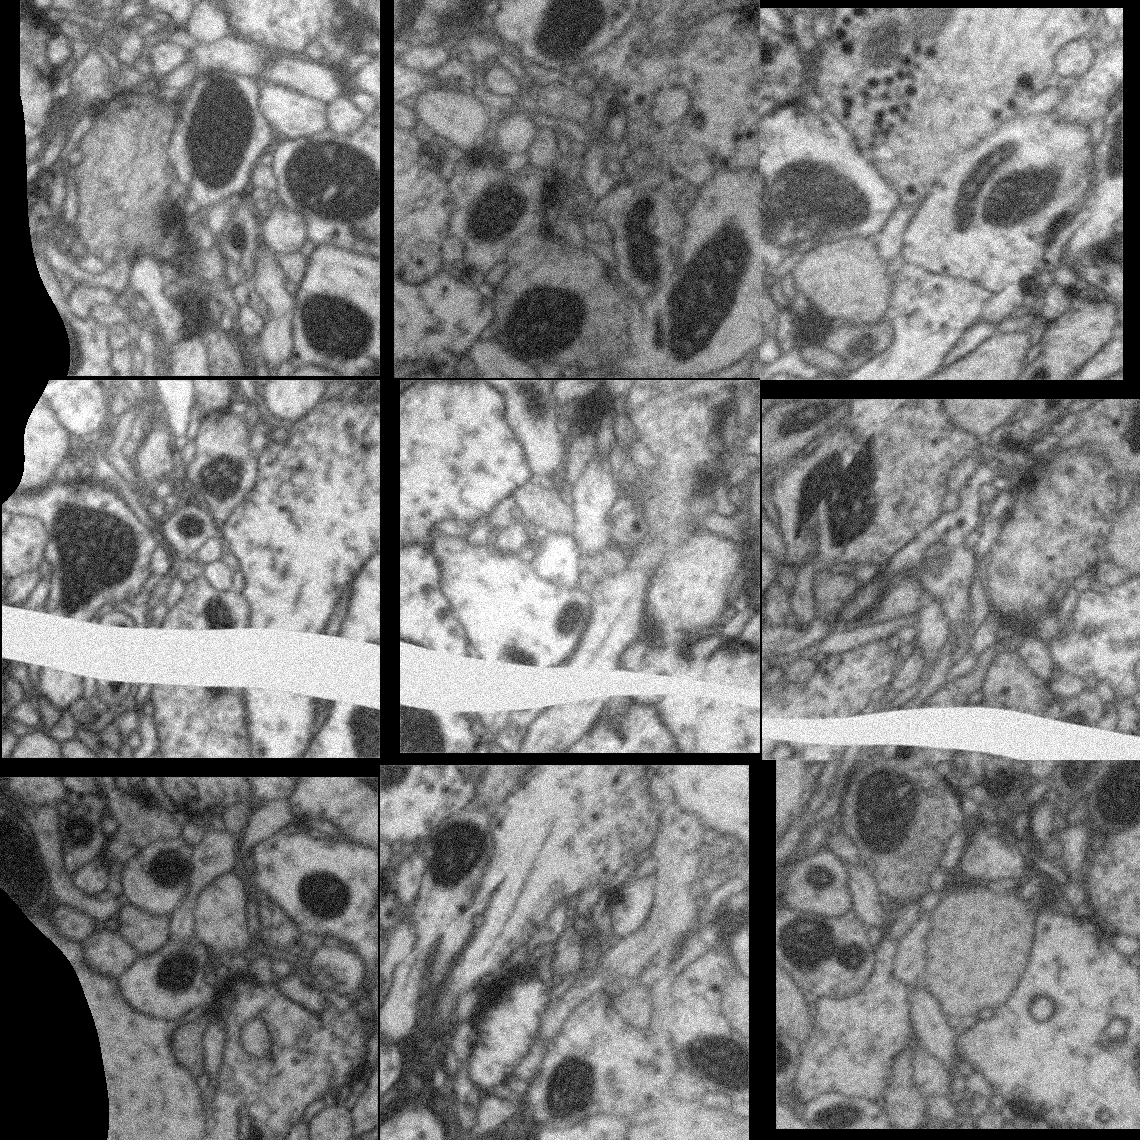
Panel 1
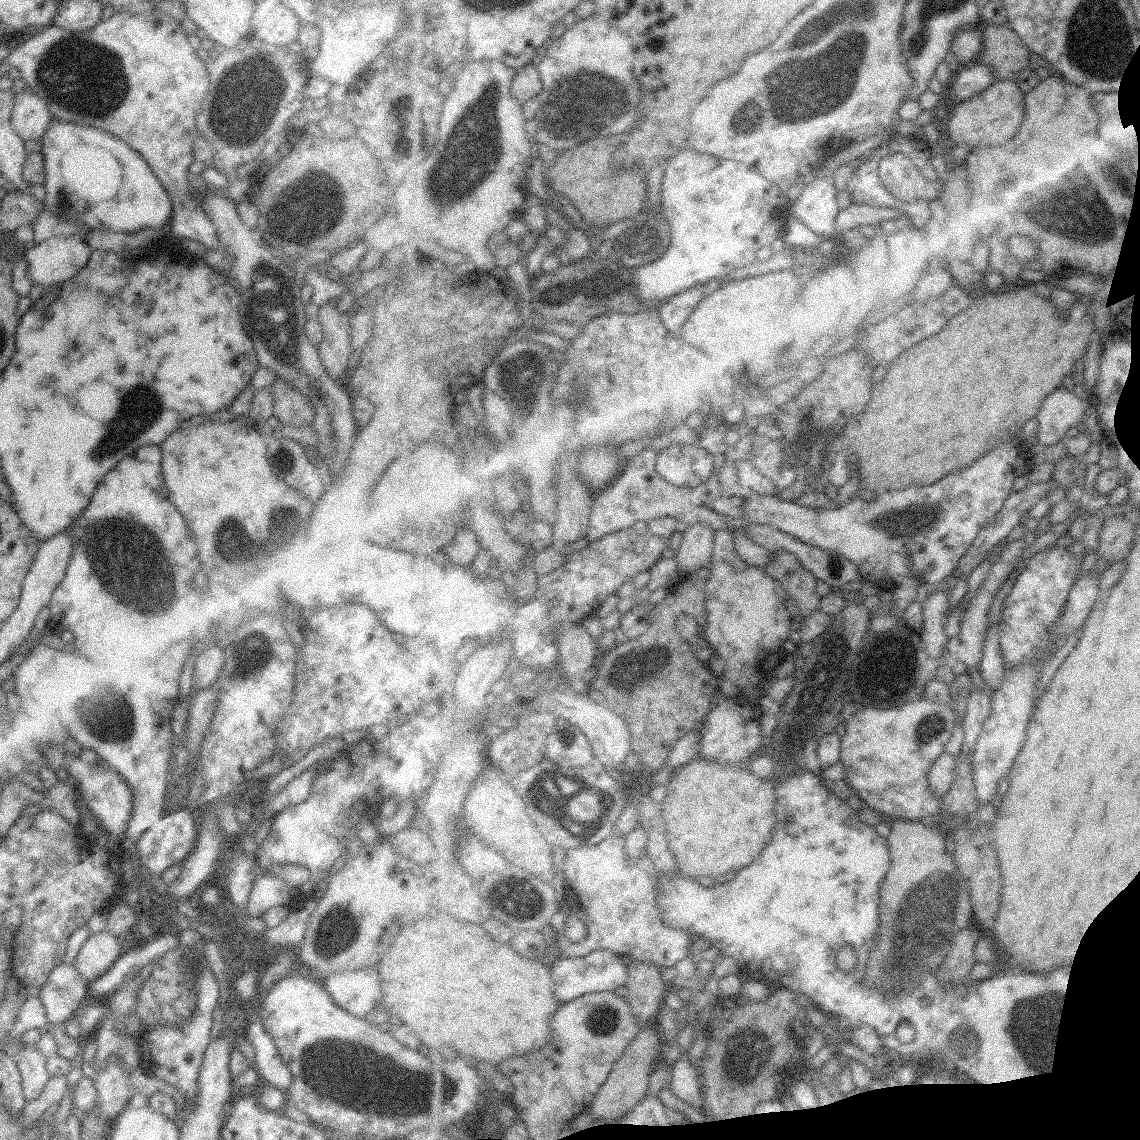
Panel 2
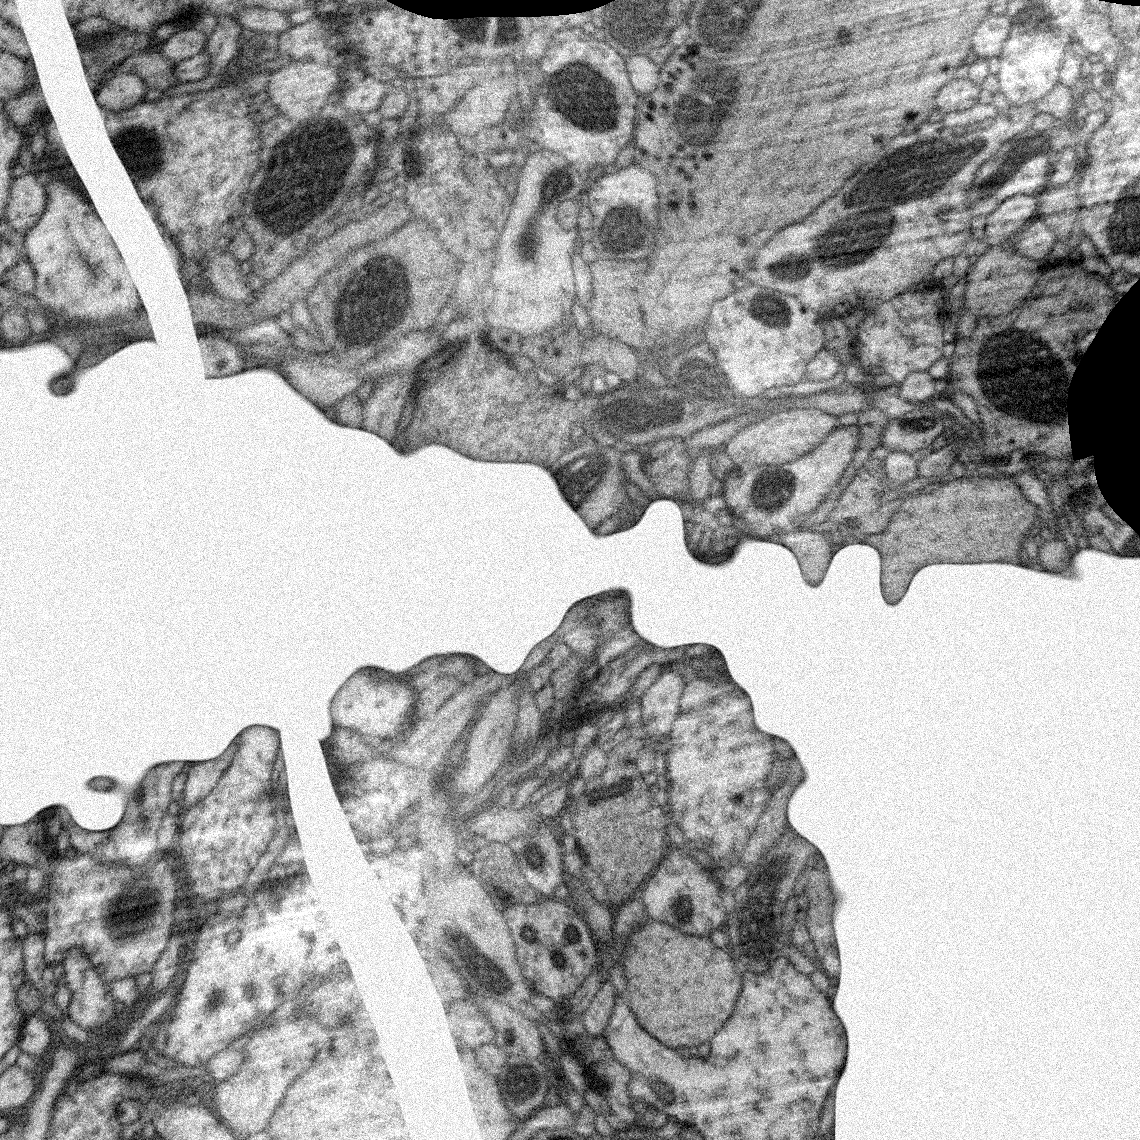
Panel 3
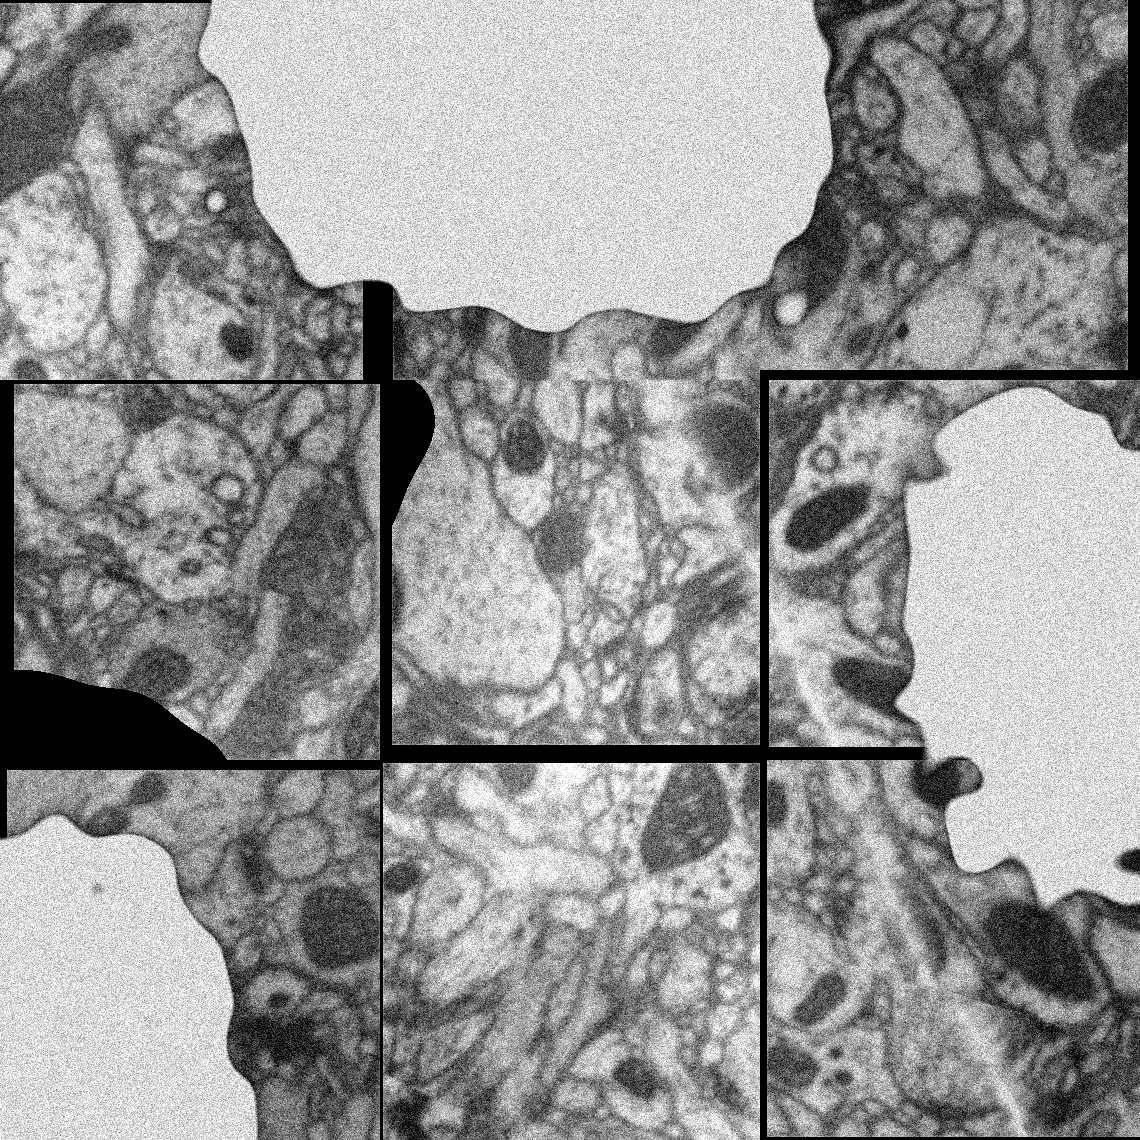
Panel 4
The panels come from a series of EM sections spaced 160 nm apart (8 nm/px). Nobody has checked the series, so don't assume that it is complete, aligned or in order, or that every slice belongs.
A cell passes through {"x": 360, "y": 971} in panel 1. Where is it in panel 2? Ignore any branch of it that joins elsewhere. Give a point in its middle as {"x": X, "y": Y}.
{"x": 106, "y": 796}

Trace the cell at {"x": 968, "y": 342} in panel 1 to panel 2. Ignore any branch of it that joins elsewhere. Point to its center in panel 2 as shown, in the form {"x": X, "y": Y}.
{"x": 677, "y": 312}

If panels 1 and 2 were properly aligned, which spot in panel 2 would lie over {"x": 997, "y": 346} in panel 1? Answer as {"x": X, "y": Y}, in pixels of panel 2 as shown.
{"x": 743, "y": 287}

